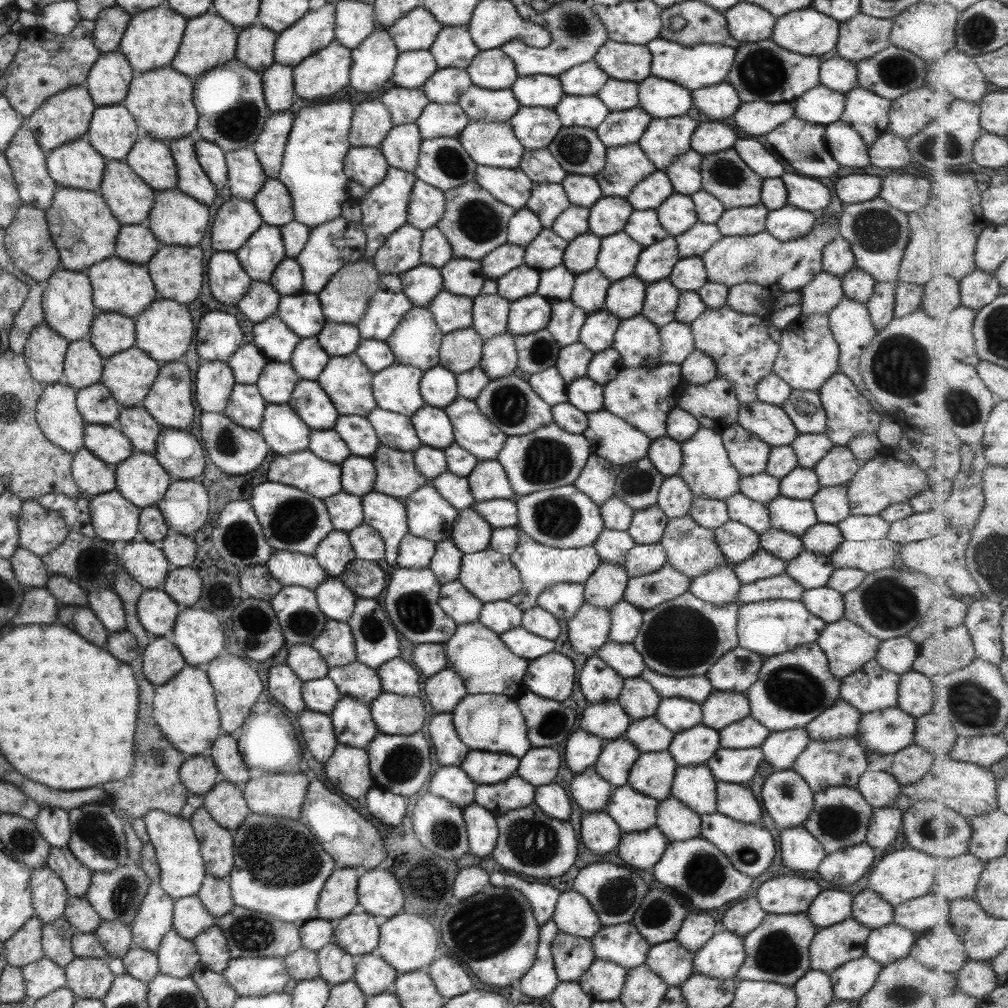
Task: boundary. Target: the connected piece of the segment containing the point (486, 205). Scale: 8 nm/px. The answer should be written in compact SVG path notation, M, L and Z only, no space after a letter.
M475 181L445 191L444 198L444 213L436 223L436 228L450 244L453 258L479 261L490 250L506 243L507 224L515 211L511 207L495 200Z

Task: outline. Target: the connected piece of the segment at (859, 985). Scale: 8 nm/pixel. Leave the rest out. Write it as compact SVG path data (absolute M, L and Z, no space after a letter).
M863 955L861 958L845 962L836 970L828 973L833 997L837 1000L857 1001L875 983L882 967Z

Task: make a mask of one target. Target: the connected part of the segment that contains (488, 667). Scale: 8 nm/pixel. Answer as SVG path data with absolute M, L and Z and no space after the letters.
M478 620L456 625L455 632L443 645L446 668L461 677L467 694L503 694L512 697L523 689L522 680L528 661L515 656L495 631L489 630Z

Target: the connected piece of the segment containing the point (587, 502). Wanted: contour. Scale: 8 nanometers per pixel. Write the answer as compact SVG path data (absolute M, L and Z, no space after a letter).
M572 485L531 492L516 500L517 528L543 546L574 549L592 546L604 529L598 506Z

